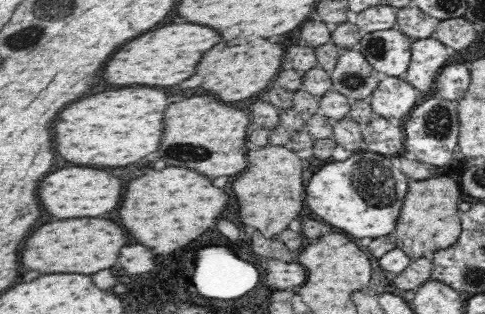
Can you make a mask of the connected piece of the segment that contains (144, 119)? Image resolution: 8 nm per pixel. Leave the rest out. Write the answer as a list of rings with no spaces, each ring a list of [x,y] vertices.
[[[119,88],[83,98],[55,118],[55,150],[71,164],[127,166],[155,152],[161,144],[165,108],[167,96],[157,88]]]

